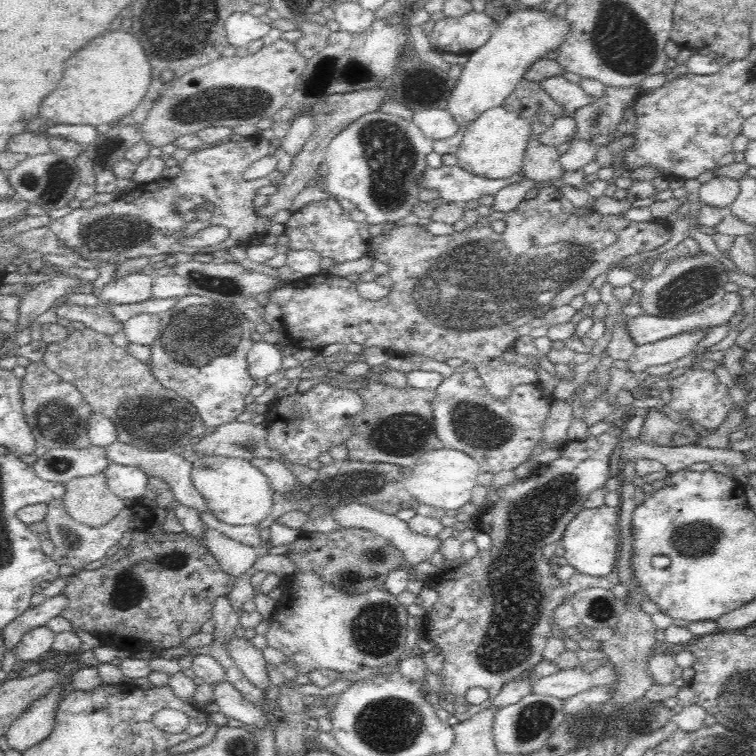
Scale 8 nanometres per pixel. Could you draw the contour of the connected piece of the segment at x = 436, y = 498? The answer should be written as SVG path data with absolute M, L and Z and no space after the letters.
M434 450L425 452L411 469L407 479L406 489L420 505L426 504L443 511L461 511L461 508L471 500L473 488L482 470L469 455L458 450Z

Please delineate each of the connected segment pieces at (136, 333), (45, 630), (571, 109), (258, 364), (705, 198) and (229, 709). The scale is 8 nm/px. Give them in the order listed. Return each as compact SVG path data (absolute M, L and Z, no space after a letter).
M135 314L123 323L123 332L130 340L130 344L150 346L158 341L161 327L161 315Z
M40 626L30 629L18 643L14 654L19 660L34 660L36 662L42 660L53 651L52 645L56 636L50 627Z
M548 78L539 84L563 108L568 117L573 118L579 108L597 101L596 97L588 96L579 84L572 84L565 78Z
M254 342L247 354L249 373L256 378L268 378L278 372L283 354L275 343Z
M714 177L699 189L699 199L710 207L716 207L725 214L731 212L733 202L740 194L739 181Z
M226 679L212 686L213 700L218 703L222 715L228 719L238 720L252 726L262 726L264 719L262 712L248 702L240 691Z

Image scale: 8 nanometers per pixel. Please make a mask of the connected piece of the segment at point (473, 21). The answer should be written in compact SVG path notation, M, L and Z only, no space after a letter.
M472 12L462 18L447 18L435 22L428 41L441 52L464 54L478 50L493 31L493 20L486 13Z

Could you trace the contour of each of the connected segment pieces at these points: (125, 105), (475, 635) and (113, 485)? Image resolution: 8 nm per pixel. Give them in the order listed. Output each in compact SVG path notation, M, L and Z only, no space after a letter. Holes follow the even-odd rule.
M106 32L70 58L62 82L44 98L38 114L55 125L115 126L146 96L152 83L151 74L144 48L132 34Z
M619 423L608 428L600 436L590 436L584 441L571 441L563 449L558 460L536 470L532 476L524 482L512 481L497 495L500 502L478 514L478 530L486 532L492 538L493 547L489 551L480 551L480 554L464 563L456 569L456 578L443 579L434 586L438 593L437 603L431 612L422 621L425 629L425 638L434 642L435 646L442 650L444 661L442 669L436 672L441 680L442 690L445 694L456 694L459 703L465 703L466 692L470 688L484 688L489 692L490 700L499 696L503 688L511 681L520 676L522 672L532 670L539 662L544 660L542 656L546 640L553 635L554 610L564 600L569 600L579 590L586 588L604 588L610 590L618 581L618 571L604 577L590 577L575 573L567 585L561 585L550 569L550 562L544 556L543 549L553 542L563 538L567 524L581 511L580 508L590 497L592 492L603 488L607 481L612 478L610 462L614 451L622 446L623 428ZM479 586L483 595L481 599L474 599L470 590Z
M110 463L103 474L110 491L122 500L141 501L146 495L148 476L140 468Z

